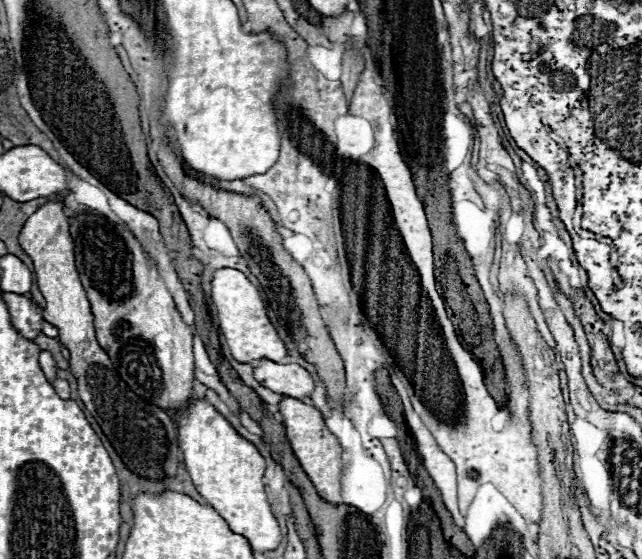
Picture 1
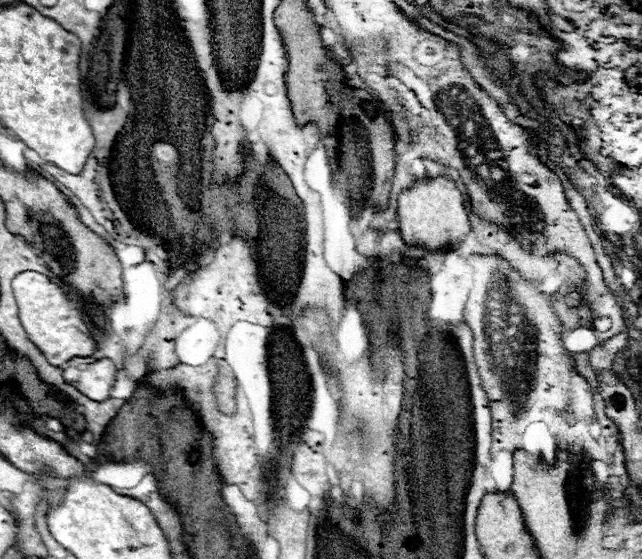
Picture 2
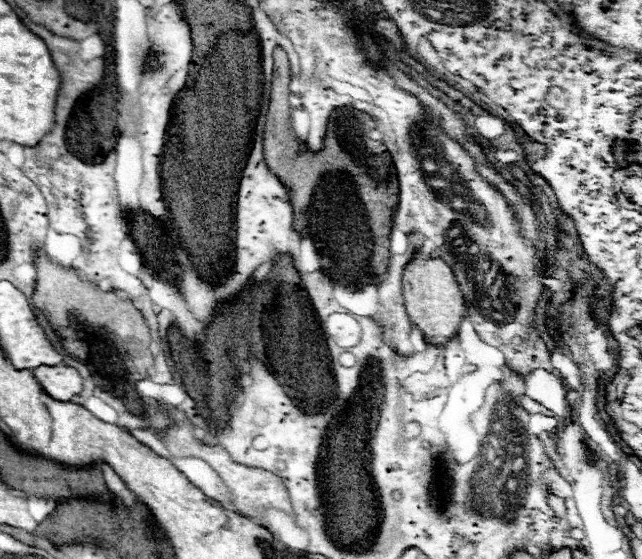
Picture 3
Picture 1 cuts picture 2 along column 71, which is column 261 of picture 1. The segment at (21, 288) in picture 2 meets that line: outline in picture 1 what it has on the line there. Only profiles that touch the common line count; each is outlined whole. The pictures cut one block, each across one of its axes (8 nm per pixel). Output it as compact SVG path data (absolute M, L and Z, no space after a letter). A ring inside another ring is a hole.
M222 268L214 274L212 280L212 300L218 308L218 326L220 332L224 334L232 356L238 362L250 364L254 360L272 360L272 362L282 362L288 356L286 344L280 340L276 328L266 316L264 302L260 298L258 288L240 272L234 268Z

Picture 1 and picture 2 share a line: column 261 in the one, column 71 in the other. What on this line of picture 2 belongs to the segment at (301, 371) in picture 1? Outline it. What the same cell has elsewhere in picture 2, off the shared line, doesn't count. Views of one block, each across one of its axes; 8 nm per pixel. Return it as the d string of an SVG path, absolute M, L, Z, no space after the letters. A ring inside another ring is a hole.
M72 358L64 366L64 378L84 392L90 400L104 402L110 398L110 390L116 384L118 368L112 360L102 358Z

